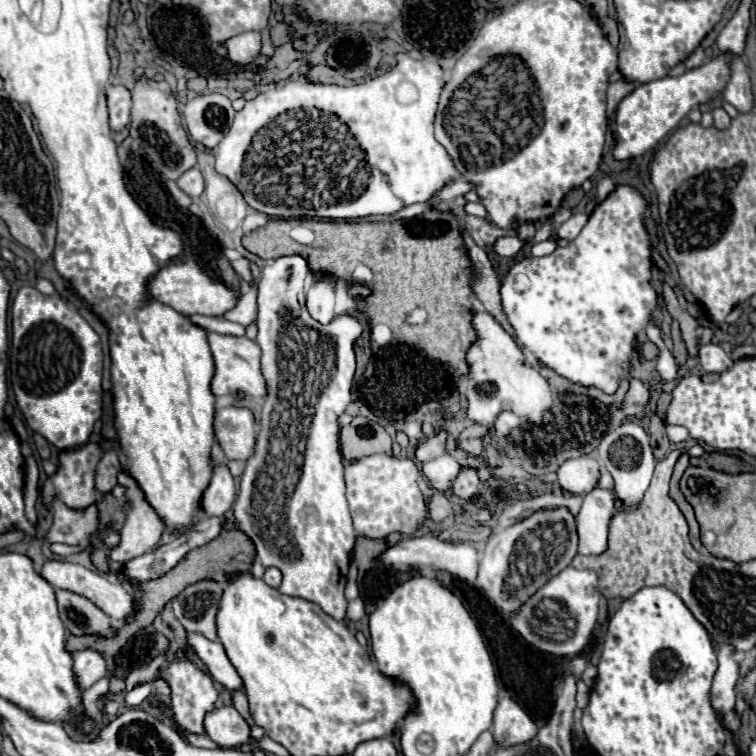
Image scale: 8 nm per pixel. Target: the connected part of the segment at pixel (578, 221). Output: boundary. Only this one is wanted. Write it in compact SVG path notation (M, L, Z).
M575 213L575 215L571 215L571 219L567 219L563 225L557 227L557 235L561 239L567 239L567 241L575 239L581 233L581 229L585 227L585 223L587 223L587 215L585 213Z

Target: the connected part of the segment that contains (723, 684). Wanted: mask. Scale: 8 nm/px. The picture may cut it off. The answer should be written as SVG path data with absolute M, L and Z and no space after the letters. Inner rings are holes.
M723 645L719 649L719 667L715 671L709 701L717 715L725 715L735 705L735 683L739 679L739 665L731 659L733 647Z

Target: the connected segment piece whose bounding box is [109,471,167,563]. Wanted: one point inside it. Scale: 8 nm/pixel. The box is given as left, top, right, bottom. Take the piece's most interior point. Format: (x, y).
(143, 528)

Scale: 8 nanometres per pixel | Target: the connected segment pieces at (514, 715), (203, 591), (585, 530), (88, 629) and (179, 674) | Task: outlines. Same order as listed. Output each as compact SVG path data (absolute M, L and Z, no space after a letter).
M507 691L501 693L499 705L493 715L493 739L499 747L511 747L527 743L537 735L537 725L531 717L509 697Z
M203 579L191 583L173 599L173 611L187 631L201 631L207 639L215 641L215 615L219 611L221 595L223 585L213 579Z
M593 489L583 497L583 507L577 515L581 555L599 555L601 551L605 551L607 527L613 511L613 493L607 489Z
M57 591L59 617L73 635L115 637L117 625L95 603L71 591Z
M177 653L177 659L175 659L173 663L163 665L163 667L159 669L157 677L167 679L167 683L171 685L171 691L173 691L171 707L165 709L167 717L175 719L177 725L179 725L181 729L185 729L185 731L205 735L205 729L201 727L203 717L205 717L207 711L213 709L213 705L215 705L215 701L217 701L217 691L215 691L215 687L213 687L211 677L207 677L201 669L197 669L193 663L189 663L183 653Z

